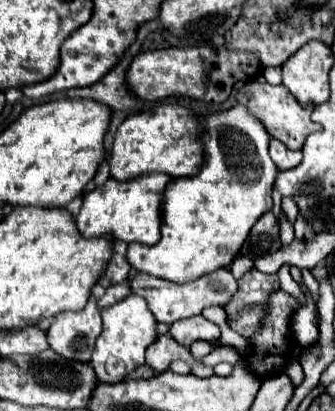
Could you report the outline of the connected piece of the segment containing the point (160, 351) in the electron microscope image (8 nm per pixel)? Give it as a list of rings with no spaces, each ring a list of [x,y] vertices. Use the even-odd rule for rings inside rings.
[[[161,335],[155,343],[151,343],[147,347],[147,359],[145,363],[157,371],[167,371],[171,361],[177,361],[177,359],[185,359],[191,369],[193,369],[193,375],[199,375],[199,377],[209,377],[213,373],[211,367],[203,367],[201,363],[197,363],[189,349],[179,345],[175,339],[171,339],[169,335]]]

